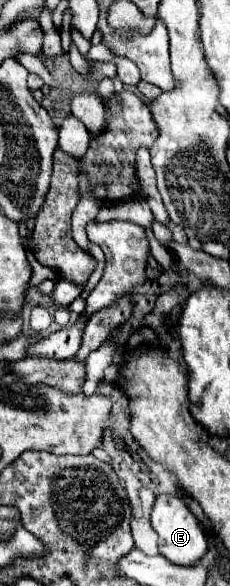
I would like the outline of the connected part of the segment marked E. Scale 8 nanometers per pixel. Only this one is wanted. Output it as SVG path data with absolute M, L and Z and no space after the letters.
M169 494L157 496L155 504L153 504L153 510L151 510L151 524L153 524L155 532L159 534L159 552L167 560L171 560L173 564L191 566L201 556L205 556L205 552L209 548L205 530L201 528L199 520L193 516L189 506L179 496L169 496Z

